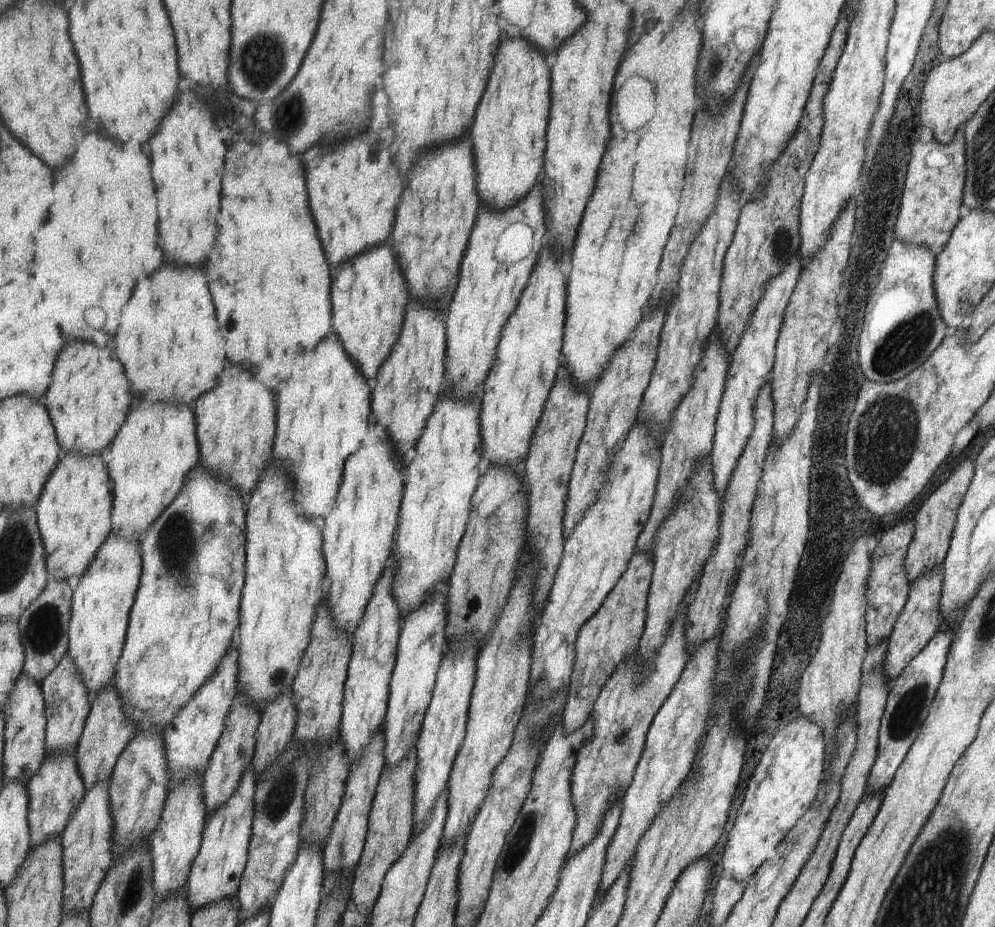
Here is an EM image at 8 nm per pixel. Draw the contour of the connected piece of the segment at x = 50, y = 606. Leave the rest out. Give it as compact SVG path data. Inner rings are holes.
M50 577L44 593L33 602L29 612L20 618L19 630L26 654L24 673L25 676L33 678L39 686L42 686L49 674L53 674L53 670L57 670L68 653L74 585L73 581Z

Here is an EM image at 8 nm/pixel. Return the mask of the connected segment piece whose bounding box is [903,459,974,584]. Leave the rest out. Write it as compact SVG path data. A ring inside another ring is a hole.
M965 459L963 462L959 462L951 470L951 474L937 486L937 489L923 500L923 504L917 510L912 519L914 521L912 539L903 560L905 576L909 584L915 578L919 578L921 574L925 574L929 568L942 565L955 524L958 506L961 504L971 478L973 478L973 473L973 460Z

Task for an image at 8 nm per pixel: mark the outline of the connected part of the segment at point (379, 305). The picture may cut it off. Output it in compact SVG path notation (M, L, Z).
M391 244L369 250L369 254L361 254L361 258L345 262L345 266L333 266L333 324L339 338L343 334L343 346L361 362L369 380L377 376L379 366L399 338L409 296L405 274Z

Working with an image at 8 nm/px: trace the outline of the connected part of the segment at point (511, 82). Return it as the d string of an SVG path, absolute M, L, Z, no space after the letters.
M507 38L497 52L489 90L485 90L485 98L477 108L477 122L471 136L475 142L479 194L495 208L507 208L525 198L543 170L545 134L551 112L551 68L547 60L549 57L529 40Z

